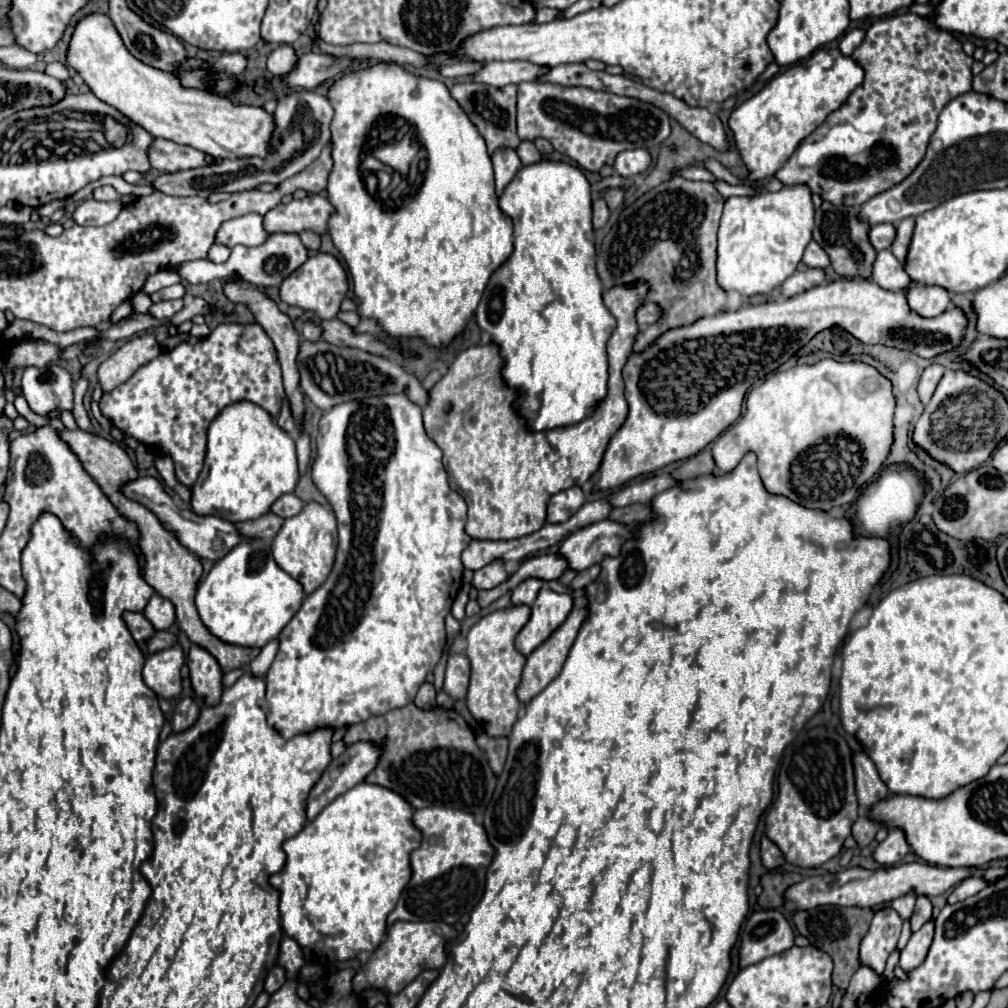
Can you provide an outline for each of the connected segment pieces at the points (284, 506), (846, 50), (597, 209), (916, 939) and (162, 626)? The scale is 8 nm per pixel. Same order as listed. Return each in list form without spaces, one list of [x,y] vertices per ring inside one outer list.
[[[284,494],[284,496],[280,496],[280,498],[272,504],[272,508],[270,508],[270,512],[278,514],[278,516],[282,516],[282,518],[296,516],[300,510],[302,510],[302,500],[300,500],[296,494]]]
[[[854,28],[854,30],[850,30],[850,32],[840,40],[840,46],[838,46],[838,48],[842,50],[842,54],[850,56],[850,54],[862,44],[864,36],[866,36],[866,32],[864,32],[862,28]]]
[[[598,198],[594,200],[594,228],[602,228],[610,218],[610,210],[606,206],[606,200],[604,198]]]
[[[928,920],[918,932],[914,932],[906,944],[906,948],[900,954],[900,968],[902,970],[912,970],[920,966],[928,954],[928,948],[934,938],[934,922]]]
[[[154,594],[144,608],[144,616],[152,622],[156,630],[166,630],[176,620],[176,610],[170,600],[162,598],[160,594]]]

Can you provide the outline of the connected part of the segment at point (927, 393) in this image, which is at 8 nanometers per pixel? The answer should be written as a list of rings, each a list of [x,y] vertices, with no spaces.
[[[930,364],[930,366],[924,370],[924,374],[922,374],[922,378],[920,378],[920,384],[918,384],[918,396],[920,396],[922,404],[928,404],[928,400],[932,398],[934,390],[936,390],[942,374],[944,374],[944,370],[946,370],[946,368],[940,366],[940,364]]]

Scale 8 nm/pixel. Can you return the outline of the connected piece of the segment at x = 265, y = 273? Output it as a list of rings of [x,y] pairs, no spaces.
[[[270,234],[268,240],[264,240],[264,244],[260,246],[232,248],[230,258],[224,264],[214,264],[210,260],[196,260],[196,262],[180,264],[180,268],[166,268],[166,270],[174,270],[176,274],[180,274],[180,278],[186,278],[190,284],[204,284],[210,282],[212,278],[226,280],[236,272],[244,282],[256,284],[258,288],[270,288],[270,286],[280,286],[284,278],[288,278],[296,268],[300,268],[306,262],[306,258],[308,258],[308,250],[302,244],[298,234]]]

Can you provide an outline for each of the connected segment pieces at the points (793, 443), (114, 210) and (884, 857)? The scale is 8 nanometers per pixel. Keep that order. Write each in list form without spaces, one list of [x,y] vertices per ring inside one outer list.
[[[824,358],[816,364],[800,364],[768,376],[746,398],[746,412],[714,442],[712,456],[722,472],[736,468],[746,452],[756,452],[758,470],[768,492],[784,494],[806,508],[832,510],[858,498],[862,486],[884,466],[894,444],[892,382],[866,362],[836,362]]]
[[[94,198],[84,200],[76,212],[74,212],[74,220],[80,226],[104,226],[110,224],[122,210],[120,202],[98,202]]]
[[[892,828],[888,838],[878,844],[874,858],[882,866],[892,866],[892,864],[902,862],[908,852],[910,852],[910,844],[906,842],[904,832],[900,832],[900,828]]]

